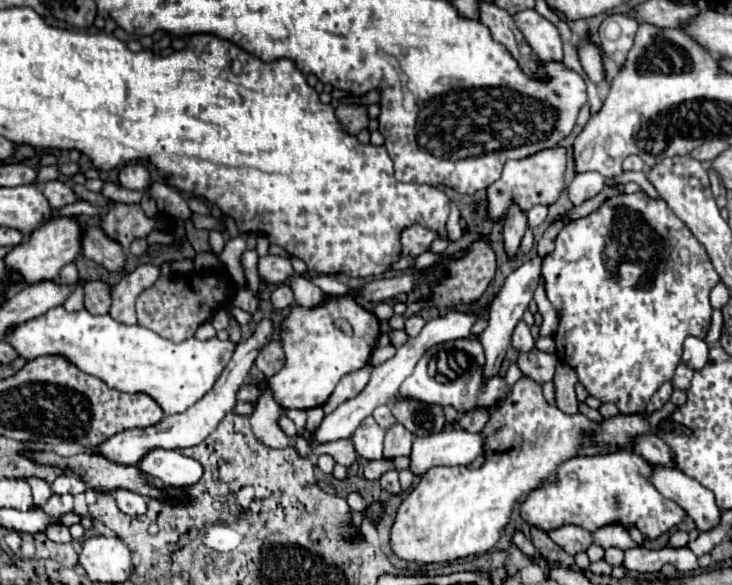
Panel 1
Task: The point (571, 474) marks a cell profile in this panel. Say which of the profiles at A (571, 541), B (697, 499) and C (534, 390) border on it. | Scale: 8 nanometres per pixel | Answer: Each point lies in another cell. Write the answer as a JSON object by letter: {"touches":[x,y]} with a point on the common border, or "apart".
{"A":{"touches":[572,524]},"B":{"touches":[664,495]},"C":{"touches":[568,459]}}

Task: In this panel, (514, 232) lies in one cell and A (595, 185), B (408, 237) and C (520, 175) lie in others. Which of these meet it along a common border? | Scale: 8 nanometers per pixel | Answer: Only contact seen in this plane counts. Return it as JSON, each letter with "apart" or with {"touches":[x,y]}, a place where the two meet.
{"A":"apart","B":"apart","C":{"touches":[517,205]}}

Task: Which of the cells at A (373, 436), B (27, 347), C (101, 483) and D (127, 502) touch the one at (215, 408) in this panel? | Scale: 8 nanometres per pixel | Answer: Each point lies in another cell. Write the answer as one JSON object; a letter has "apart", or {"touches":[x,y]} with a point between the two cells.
{"A":"apart","B":{"touches":[209,390]},"C":{"touches":[108,459]},"D":"apart"}

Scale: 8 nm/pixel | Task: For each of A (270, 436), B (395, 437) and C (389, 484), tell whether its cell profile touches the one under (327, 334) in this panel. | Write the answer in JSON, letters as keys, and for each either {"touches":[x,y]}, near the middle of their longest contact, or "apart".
{"A":{"touches":[273,398]},"B":"apart","C":"apart"}

